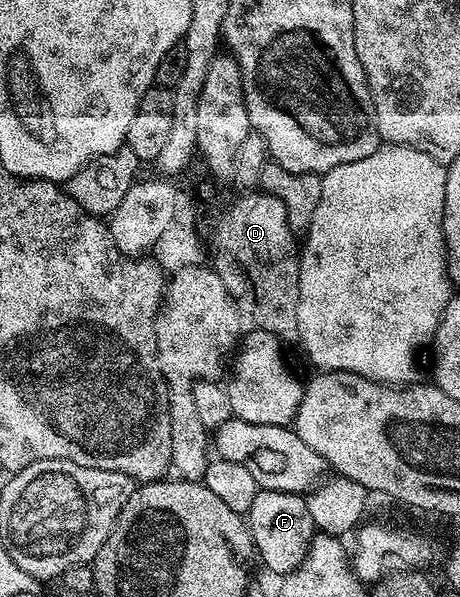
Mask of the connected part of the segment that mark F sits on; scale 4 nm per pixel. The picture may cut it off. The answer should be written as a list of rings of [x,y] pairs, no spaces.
[[[261,490],[253,498],[253,506],[245,513],[247,529],[251,531],[254,551],[263,559],[271,572],[292,572],[305,558],[311,539],[317,535],[313,518],[309,518],[309,506],[298,492]]]

